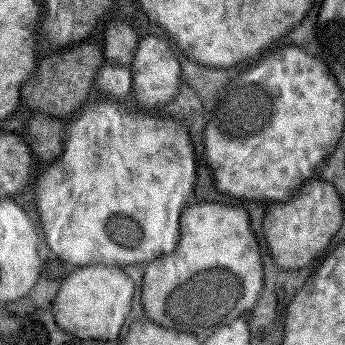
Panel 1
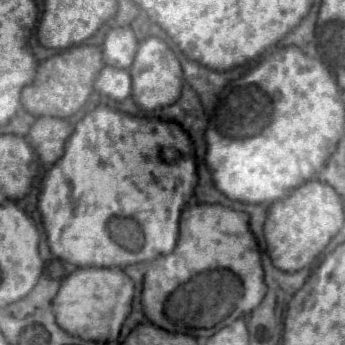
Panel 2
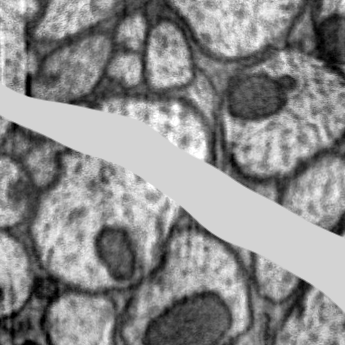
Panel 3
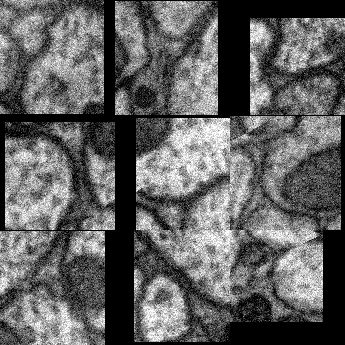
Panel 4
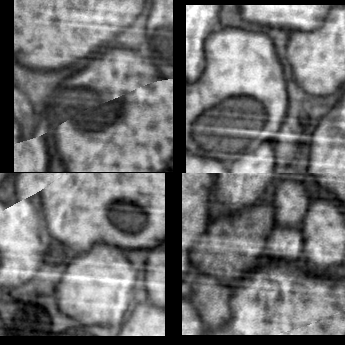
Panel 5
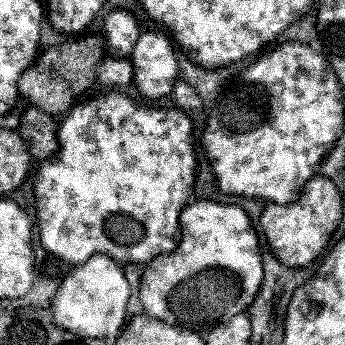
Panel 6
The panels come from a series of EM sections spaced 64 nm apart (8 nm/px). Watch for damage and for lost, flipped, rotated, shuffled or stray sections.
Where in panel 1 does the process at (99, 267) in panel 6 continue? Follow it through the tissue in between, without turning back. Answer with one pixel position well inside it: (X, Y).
(94, 301)

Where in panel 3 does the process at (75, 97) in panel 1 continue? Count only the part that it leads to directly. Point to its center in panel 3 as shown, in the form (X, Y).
(70, 74)

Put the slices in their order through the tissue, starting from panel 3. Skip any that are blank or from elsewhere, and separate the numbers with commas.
3, 4, 2, 1, 5, 6

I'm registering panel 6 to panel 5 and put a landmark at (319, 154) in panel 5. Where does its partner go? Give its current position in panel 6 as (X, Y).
(294, 326)

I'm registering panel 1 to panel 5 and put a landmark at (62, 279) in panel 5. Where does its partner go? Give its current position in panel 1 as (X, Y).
(58, 293)

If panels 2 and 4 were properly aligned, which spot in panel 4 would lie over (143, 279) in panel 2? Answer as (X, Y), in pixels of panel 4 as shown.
(264, 158)

